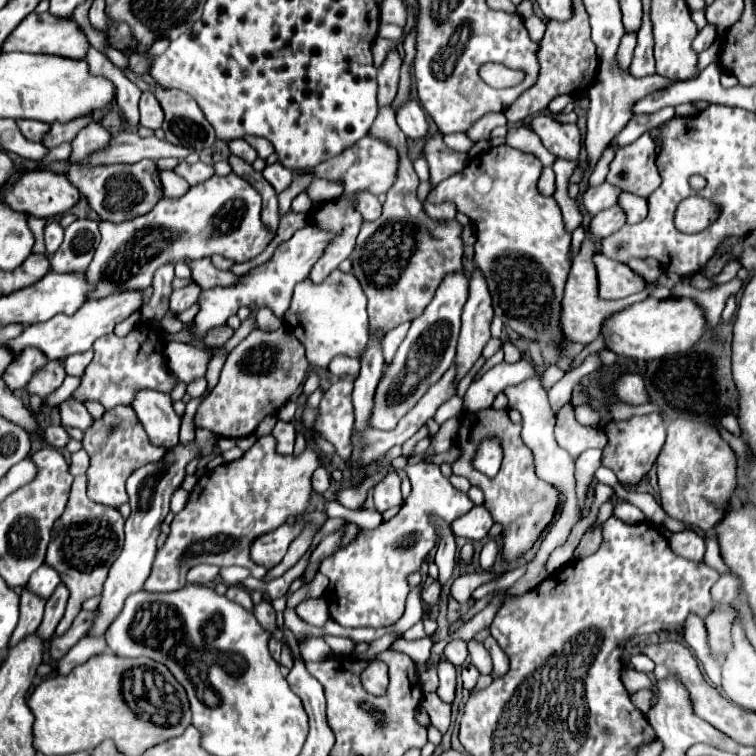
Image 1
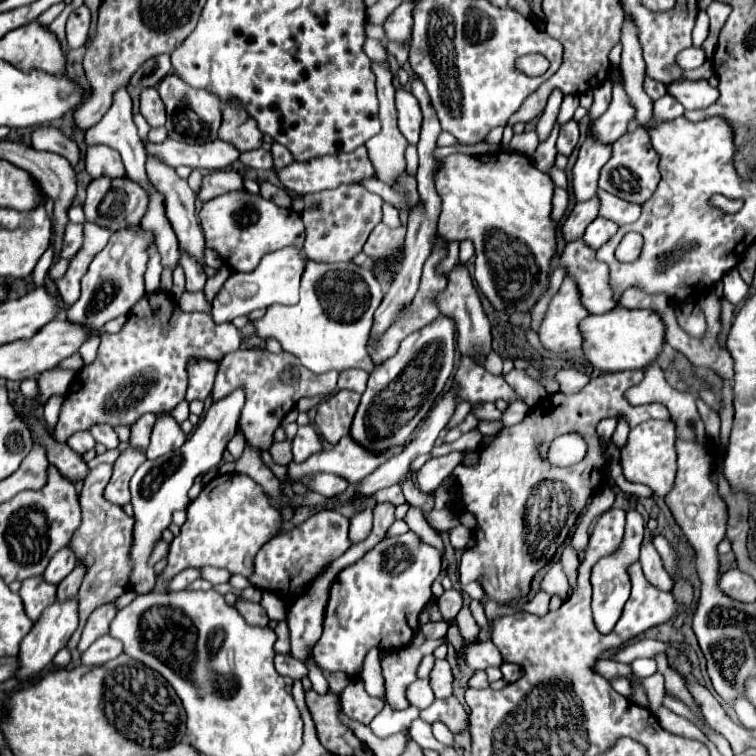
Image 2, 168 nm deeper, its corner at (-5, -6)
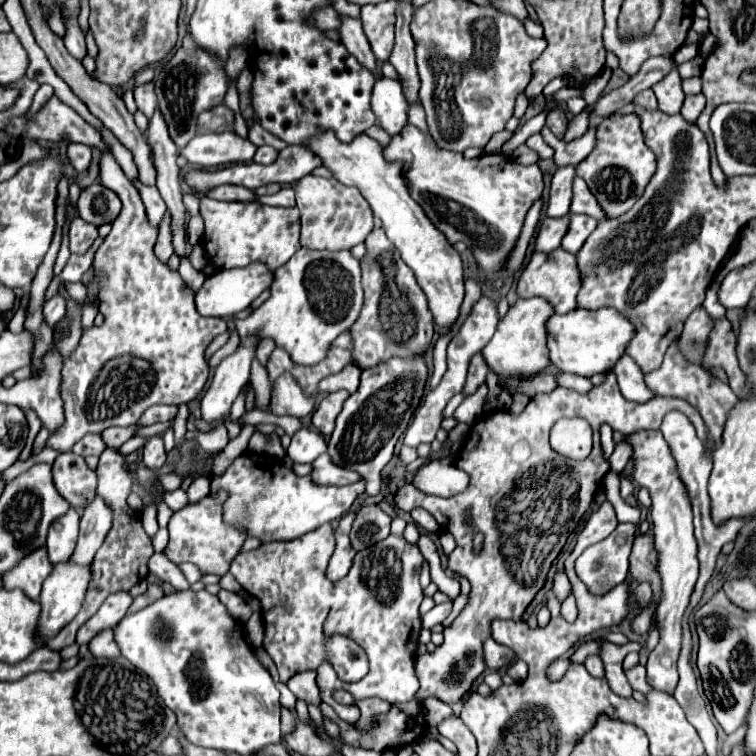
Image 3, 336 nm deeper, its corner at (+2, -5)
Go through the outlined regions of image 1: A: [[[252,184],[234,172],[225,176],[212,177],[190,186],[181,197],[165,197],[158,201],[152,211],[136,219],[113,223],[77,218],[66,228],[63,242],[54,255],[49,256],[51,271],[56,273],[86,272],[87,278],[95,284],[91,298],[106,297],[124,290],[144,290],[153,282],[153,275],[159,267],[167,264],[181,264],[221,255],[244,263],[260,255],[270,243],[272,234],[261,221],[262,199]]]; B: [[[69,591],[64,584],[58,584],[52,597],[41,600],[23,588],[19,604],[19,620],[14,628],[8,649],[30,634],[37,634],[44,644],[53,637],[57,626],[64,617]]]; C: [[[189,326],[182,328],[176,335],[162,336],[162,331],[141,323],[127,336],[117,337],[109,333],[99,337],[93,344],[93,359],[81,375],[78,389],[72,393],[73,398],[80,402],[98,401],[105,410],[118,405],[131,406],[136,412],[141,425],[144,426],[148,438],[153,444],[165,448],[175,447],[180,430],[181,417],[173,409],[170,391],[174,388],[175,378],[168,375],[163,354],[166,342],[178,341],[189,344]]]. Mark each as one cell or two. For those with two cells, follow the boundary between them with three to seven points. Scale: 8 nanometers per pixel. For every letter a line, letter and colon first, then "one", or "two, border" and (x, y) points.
A: two, border (99, 221), (100, 240), (85, 271)
B: two, border (46, 600), (44, 612), (39, 625), (34, 631), (35, 633)
C: two, border (168, 394), (152, 388), (140, 388), (134, 394), (131, 405)

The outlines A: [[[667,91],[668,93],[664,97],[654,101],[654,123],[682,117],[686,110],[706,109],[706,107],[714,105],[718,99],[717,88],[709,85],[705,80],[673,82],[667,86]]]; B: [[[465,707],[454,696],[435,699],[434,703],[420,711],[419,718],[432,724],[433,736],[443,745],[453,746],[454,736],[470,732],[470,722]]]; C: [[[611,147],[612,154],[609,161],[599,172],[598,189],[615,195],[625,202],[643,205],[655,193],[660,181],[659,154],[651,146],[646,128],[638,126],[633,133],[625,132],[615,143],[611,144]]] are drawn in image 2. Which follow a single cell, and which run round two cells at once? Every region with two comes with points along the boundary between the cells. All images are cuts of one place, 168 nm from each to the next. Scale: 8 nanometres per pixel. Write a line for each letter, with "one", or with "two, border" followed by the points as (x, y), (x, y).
A: two, border (668, 92), (677, 100), (686, 109)
B: two, border (432, 724), (439, 720), (454, 735)
C: one

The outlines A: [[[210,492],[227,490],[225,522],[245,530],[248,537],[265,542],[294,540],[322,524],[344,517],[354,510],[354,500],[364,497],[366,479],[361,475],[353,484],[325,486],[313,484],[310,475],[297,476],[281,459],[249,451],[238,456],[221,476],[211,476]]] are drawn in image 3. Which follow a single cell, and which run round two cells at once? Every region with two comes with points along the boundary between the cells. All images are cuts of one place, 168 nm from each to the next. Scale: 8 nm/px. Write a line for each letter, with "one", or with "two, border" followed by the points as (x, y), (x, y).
A: one

